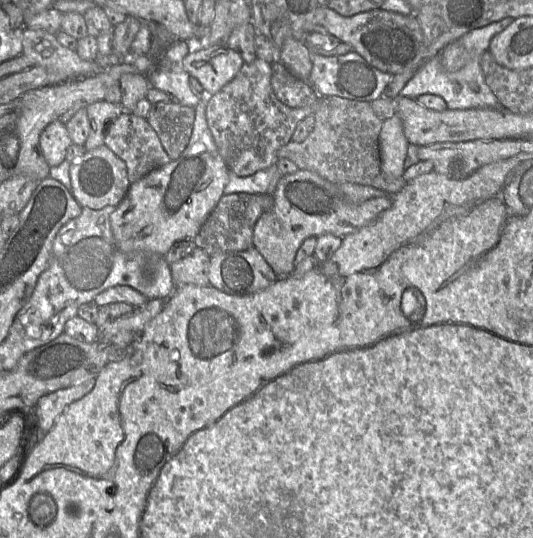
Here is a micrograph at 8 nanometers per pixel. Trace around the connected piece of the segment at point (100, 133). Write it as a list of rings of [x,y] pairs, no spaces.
[[[105,99],[86,107],[89,120],[89,135],[84,145],[86,150],[95,149],[104,144],[104,125],[125,111],[121,103],[108,102]]]

